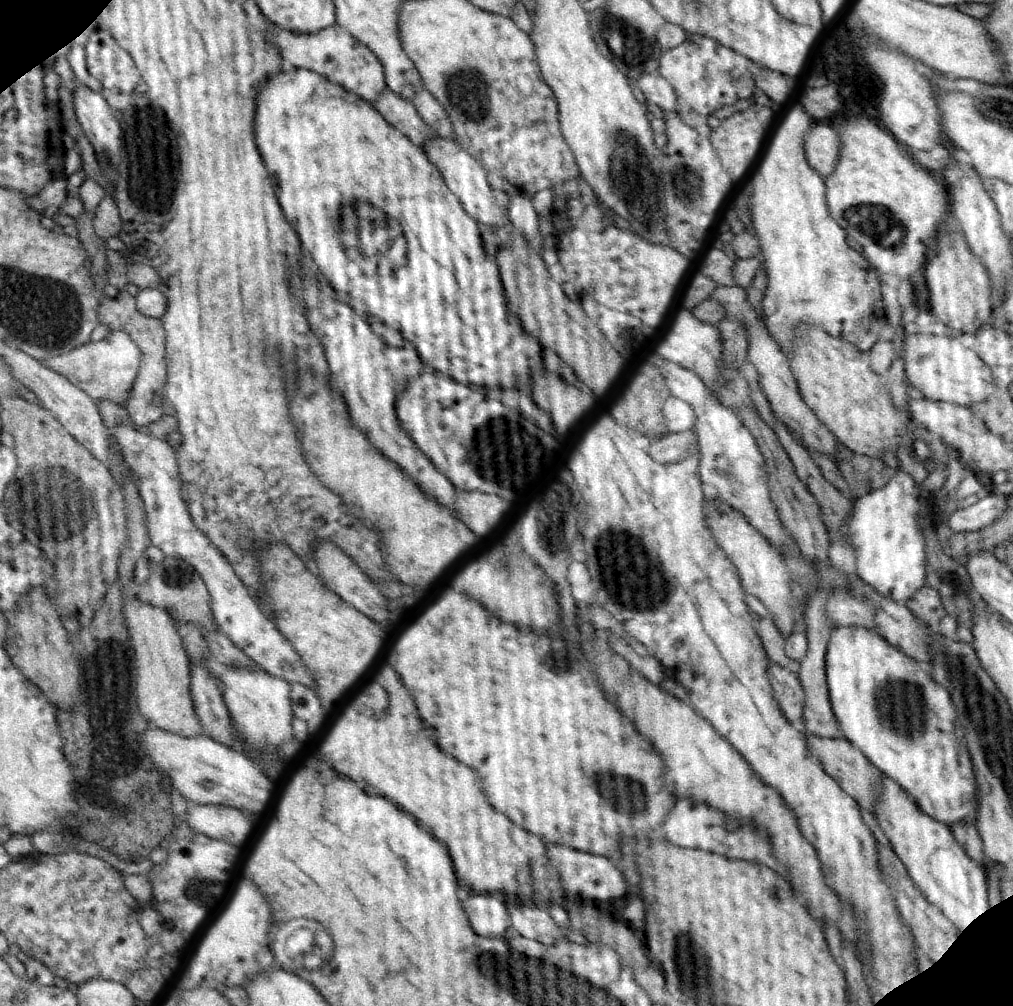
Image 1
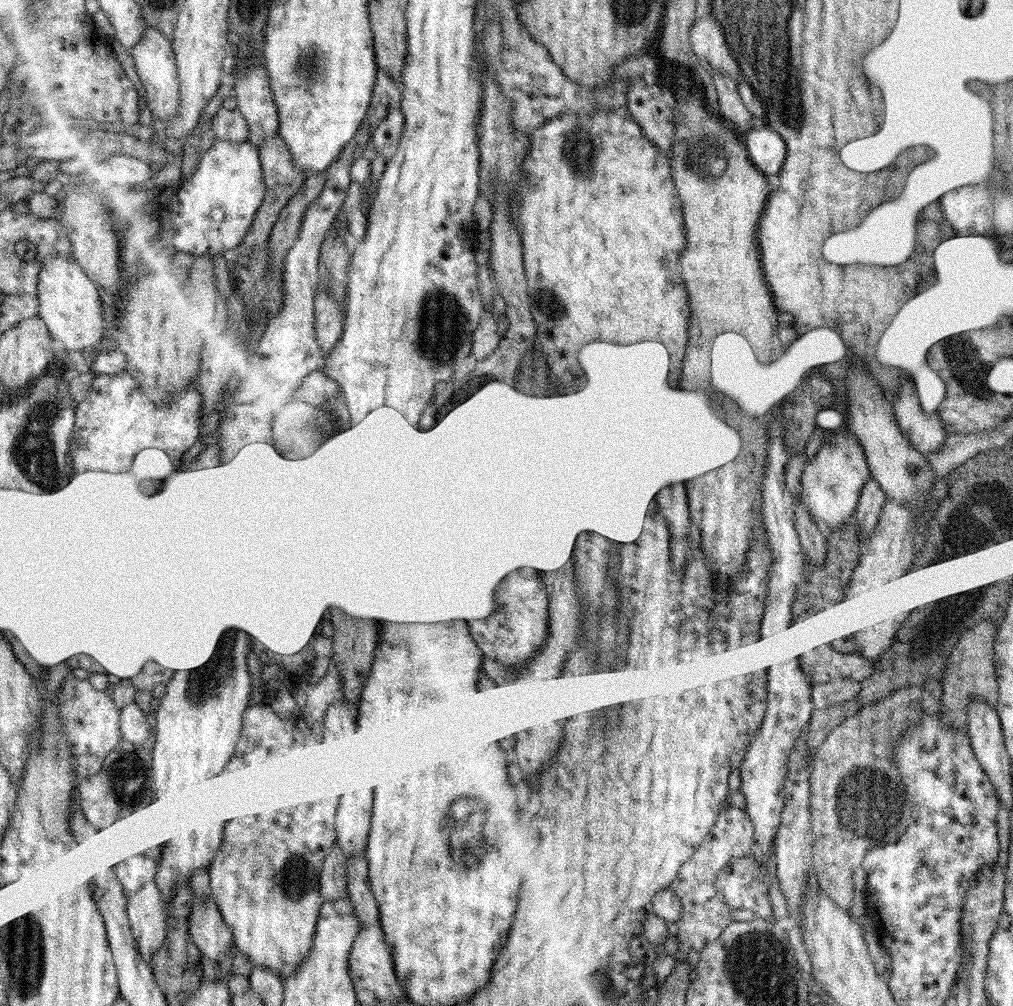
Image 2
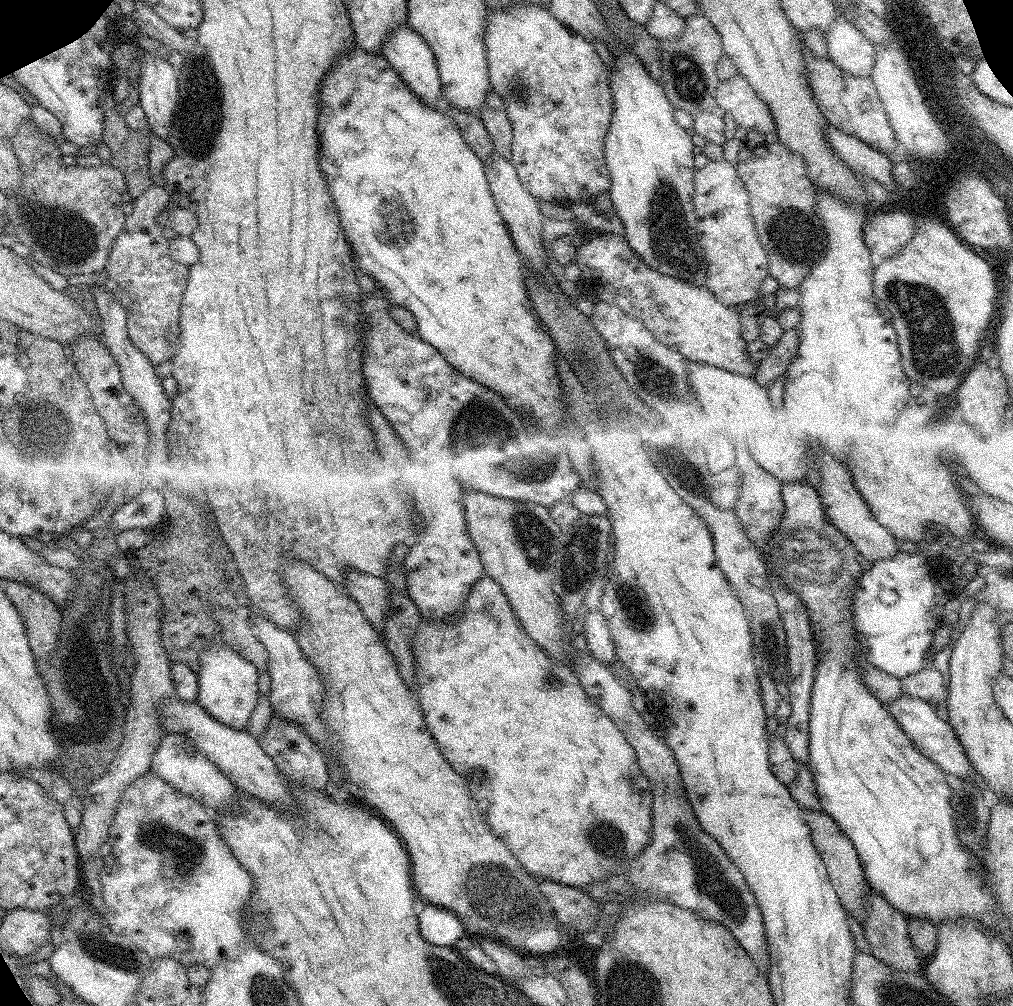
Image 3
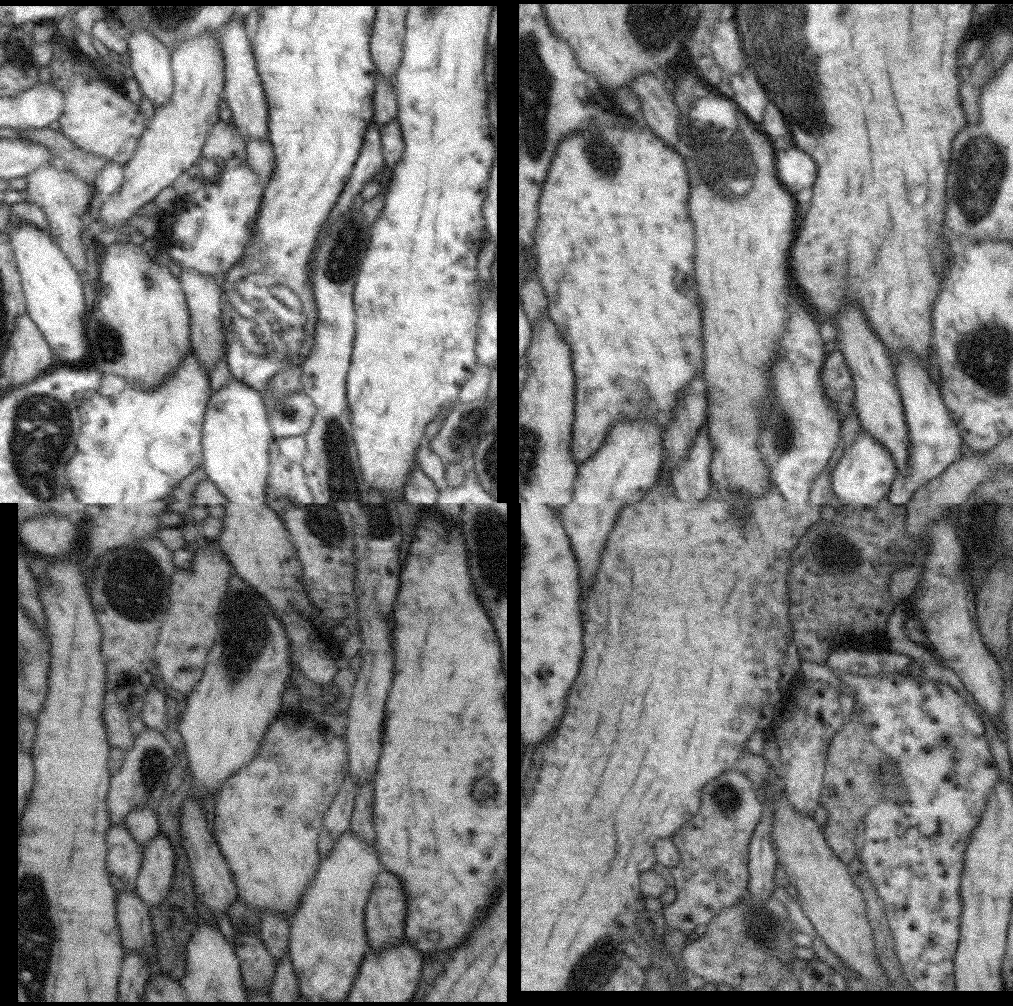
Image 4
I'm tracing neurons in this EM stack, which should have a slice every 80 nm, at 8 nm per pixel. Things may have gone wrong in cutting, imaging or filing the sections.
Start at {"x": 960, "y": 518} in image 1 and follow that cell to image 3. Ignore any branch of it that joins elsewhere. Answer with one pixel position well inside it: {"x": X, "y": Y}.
{"x": 1004, "y": 592}

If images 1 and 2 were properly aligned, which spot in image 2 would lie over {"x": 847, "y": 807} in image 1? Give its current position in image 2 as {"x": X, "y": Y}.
{"x": 417, "y": 21}

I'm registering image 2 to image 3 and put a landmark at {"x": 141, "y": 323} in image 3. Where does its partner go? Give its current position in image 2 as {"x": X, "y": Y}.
{"x": 735, "y": 852}

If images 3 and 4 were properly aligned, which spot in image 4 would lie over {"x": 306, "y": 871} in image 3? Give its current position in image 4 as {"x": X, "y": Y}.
{"x": 881, "y": 287}

